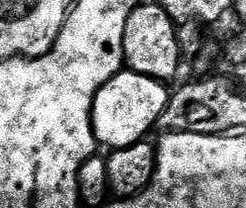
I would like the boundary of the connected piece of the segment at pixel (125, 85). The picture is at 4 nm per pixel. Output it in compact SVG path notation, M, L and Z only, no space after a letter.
M123 68L116 76L112 76L112 80L108 80L108 84L104 84L104 88L100 88L100 92L96 92L96 100L92 104L92 128L99 147L105 148L107 151L119 150L128 148L128 144L143 141L149 135L146 133L158 126L158 121L168 104L170 95L171 91L168 89L167 83L159 82L152 76L144 76L129 68Z

